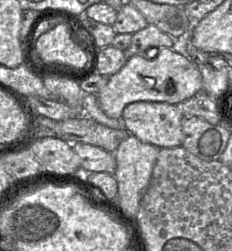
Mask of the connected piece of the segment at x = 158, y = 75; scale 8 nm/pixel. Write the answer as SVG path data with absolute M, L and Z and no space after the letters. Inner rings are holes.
M178 41L178 48L150 48L145 53L139 53L132 57L128 57L126 64L121 68L121 70L108 77L106 86L97 94L97 97L101 109L108 117L121 120L124 108L130 103L149 101L178 105L201 91L201 72L181 50L181 41Z

